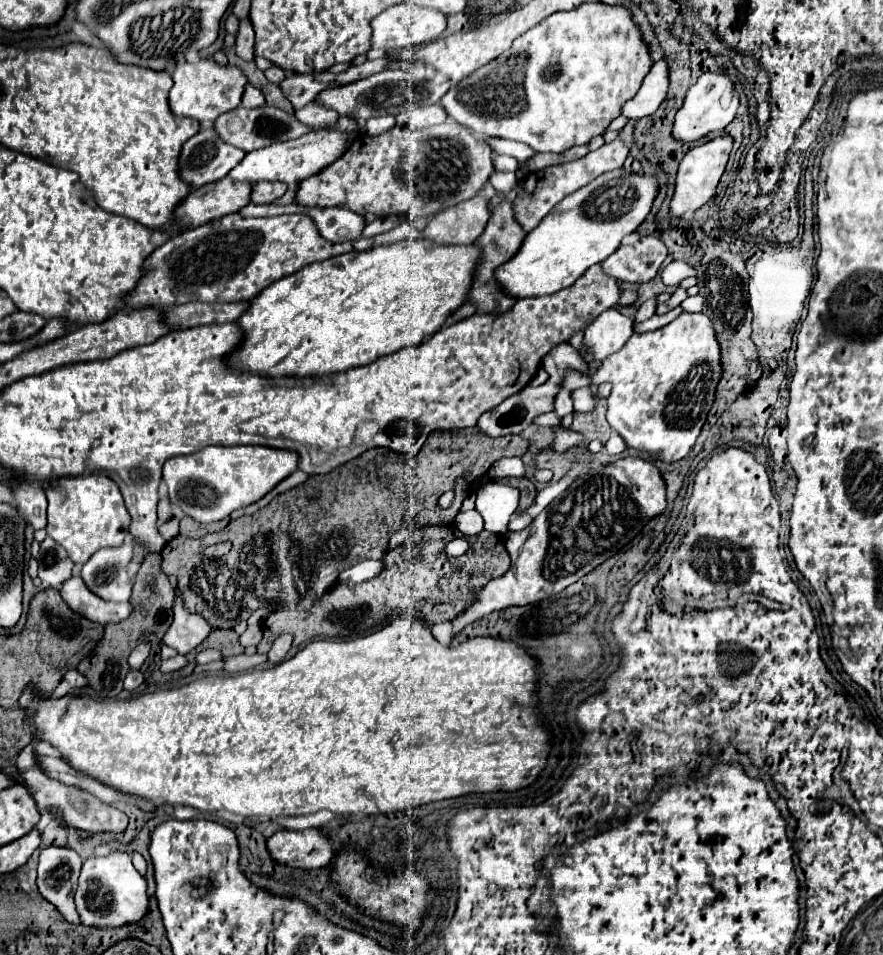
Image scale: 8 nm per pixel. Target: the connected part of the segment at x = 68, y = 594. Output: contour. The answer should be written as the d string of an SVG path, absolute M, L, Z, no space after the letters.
M72 575L70 579L66 579L62 583L60 589L62 599L68 603L68 607L72 607L72 611L76 611L78 615L96 621L96 623L118 623L120 619L126 619L132 611L130 603L108 603L102 601L100 597L96 597L86 583L82 581L80 575Z

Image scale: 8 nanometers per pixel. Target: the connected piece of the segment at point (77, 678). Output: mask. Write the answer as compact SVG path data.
M70 669L70 671L64 675L64 679L70 683L72 689L78 689L78 687L84 687L84 685L86 685L86 677L84 677L78 669Z

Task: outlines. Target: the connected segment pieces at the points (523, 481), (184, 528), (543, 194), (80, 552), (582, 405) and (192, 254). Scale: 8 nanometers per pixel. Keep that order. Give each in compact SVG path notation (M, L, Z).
M504 477L504 479L494 479L494 481L518 487L522 491L522 503L520 503L518 511L524 511L530 505L530 501L536 497L536 489L534 489L534 485L526 477L520 477L520 479L516 479L516 477Z
M182 517L182 523L180 523L180 535L184 537L204 537L208 533L214 533L214 531L220 531L222 527L228 525L228 517L222 519L222 521L216 521L216 523L198 523L194 521L192 517Z
M616 139L612 143L604 143L600 149L596 151L590 151L586 153L584 157L576 159L576 161L570 161L570 163L560 163L560 165L550 165L546 169L540 169L536 173L530 173L526 175L522 181L520 181L520 191L512 203L512 211L514 211L514 219L518 221L518 225L528 233L532 231L540 219L558 203L562 201L566 195L578 191L580 187L588 185L590 181L594 181L598 175L606 173L606 171L614 171L614 169L620 169L624 165L628 157L628 147Z
M92 473L84 477L62 477L50 481L46 487L48 497L48 525L46 533L58 545L68 551L68 557L76 565L84 565L98 549L120 547L130 535L130 513L124 499L104 473Z
M582 387L582 389L572 391L572 401L574 401L576 411L590 411L590 409L594 409L596 397L592 395L590 387Z
M238 213L186 229L170 237L144 261L144 275L124 299L130 309L172 307L190 301L238 303L250 301L270 283L298 269L352 251L352 243L326 241L305 214L244 219Z

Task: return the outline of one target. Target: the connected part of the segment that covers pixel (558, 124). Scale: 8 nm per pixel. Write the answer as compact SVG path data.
M584 3L572 11L556 13L520 35L500 59L474 71L468 79L452 85L442 97L448 115L480 137L504 137L530 145L534 151L562 153L574 145L586 145L590 137L602 135L612 119L620 115L624 101L632 99L650 71L648 47L640 39L632 13L624 7Z

